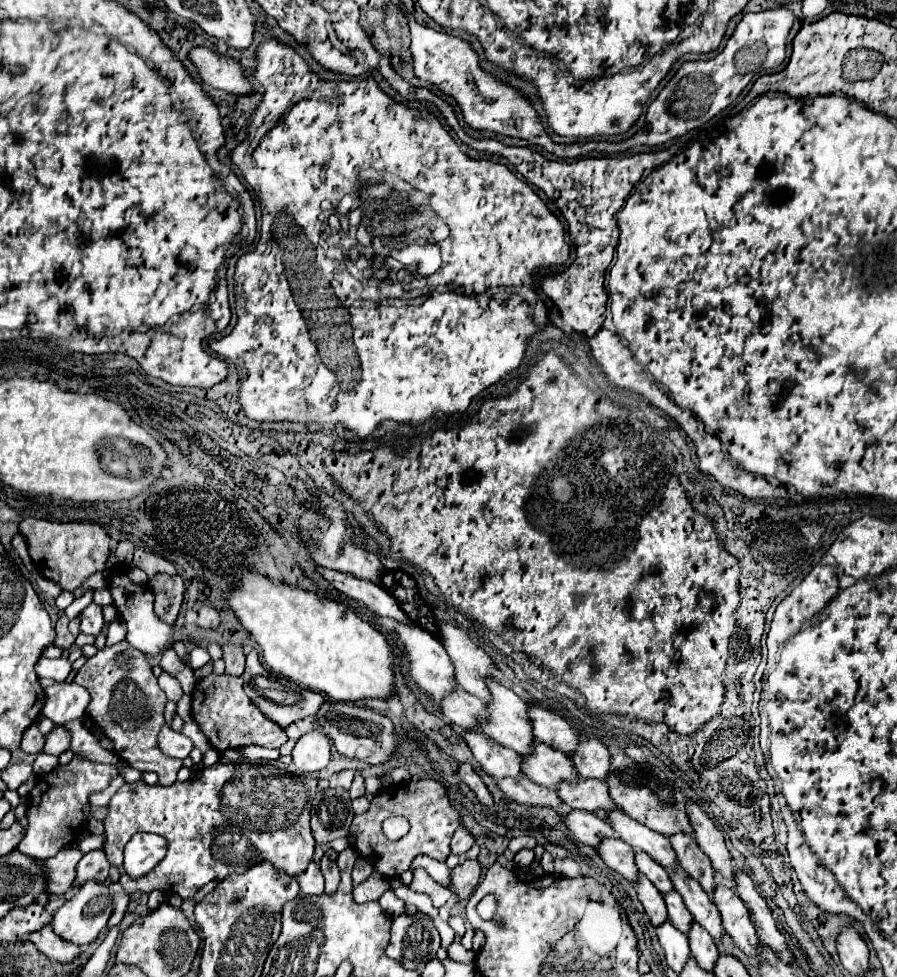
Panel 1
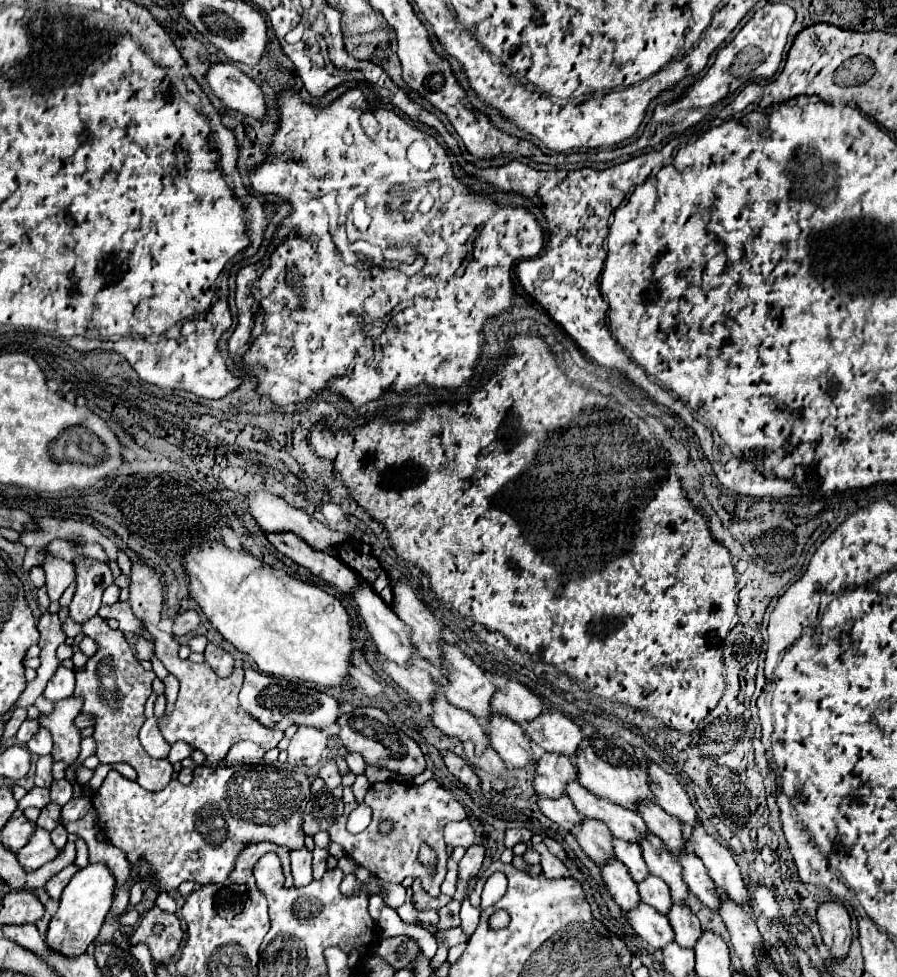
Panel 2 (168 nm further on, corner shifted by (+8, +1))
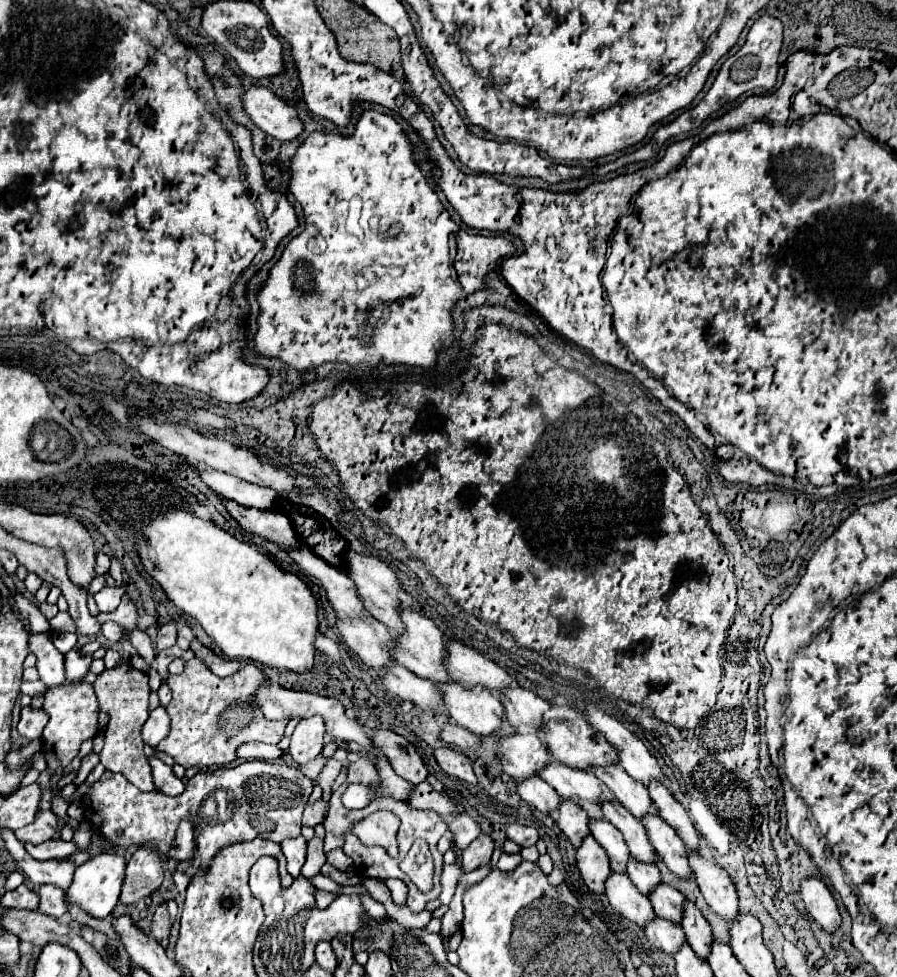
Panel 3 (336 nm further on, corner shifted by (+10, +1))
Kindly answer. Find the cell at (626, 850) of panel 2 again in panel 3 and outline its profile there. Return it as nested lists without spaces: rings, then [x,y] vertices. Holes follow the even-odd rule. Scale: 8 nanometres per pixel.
[[[589,818],[589,830],[591,830],[593,838],[607,852],[611,870],[625,872],[629,850],[627,850],[623,836],[619,834],[619,830],[615,830],[615,826],[611,826],[607,820],[593,820],[593,818]]]

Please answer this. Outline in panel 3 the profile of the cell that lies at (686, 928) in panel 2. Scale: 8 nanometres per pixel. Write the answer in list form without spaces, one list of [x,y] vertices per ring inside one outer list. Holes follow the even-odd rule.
[[[661,882],[649,892],[649,900],[659,918],[679,922],[679,918],[683,914],[683,902],[685,902],[685,896],[679,890]]]

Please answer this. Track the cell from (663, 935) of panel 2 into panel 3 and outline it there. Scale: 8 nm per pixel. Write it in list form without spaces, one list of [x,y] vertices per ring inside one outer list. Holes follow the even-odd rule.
[[[611,872],[605,880],[605,894],[607,894],[611,906],[621,916],[625,916],[627,920],[631,920],[639,926],[645,926],[651,918],[655,918],[649,898],[631,884],[627,874]]]

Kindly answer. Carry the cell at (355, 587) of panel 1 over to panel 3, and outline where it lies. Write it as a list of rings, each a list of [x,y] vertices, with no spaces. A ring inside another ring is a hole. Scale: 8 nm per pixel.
[[[219,496],[219,500],[223,502],[227,514],[239,522],[239,526],[247,532],[253,532],[257,536],[263,536],[275,544],[283,546],[291,546],[291,542],[299,542],[297,534],[293,532],[291,520],[283,514],[283,512],[275,512],[275,510],[257,510],[257,508],[247,508],[241,506],[233,500],[227,500],[223,496]]]

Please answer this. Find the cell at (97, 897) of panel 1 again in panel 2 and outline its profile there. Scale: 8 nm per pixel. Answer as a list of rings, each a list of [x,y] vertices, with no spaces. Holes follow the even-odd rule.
[[[89,864],[81,868],[65,886],[59,900],[59,910],[49,922],[49,930],[45,936],[45,942],[49,944],[49,948],[65,956],[83,954],[101,930],[101,924],[113,902],[113,890],[115,890],[115,878],[111,876],[105,864]]]

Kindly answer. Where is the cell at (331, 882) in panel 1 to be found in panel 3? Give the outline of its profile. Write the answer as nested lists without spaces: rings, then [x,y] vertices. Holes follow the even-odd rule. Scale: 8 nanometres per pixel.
[[[313,836],[309,842],[307,842],[307,860],[301,868],[301,874],[305,878],[311,878],[315,874],[319,874],[321,866],[325,864],[325,852],[323,852],[323,838],[319,836]]]

